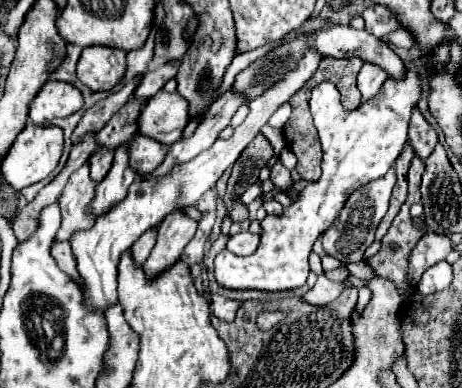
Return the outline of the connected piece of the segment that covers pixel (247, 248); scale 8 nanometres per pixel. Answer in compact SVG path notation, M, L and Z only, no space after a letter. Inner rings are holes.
M241 232L241 234L231 236L227 248L229 248L229 252L233 252L237 256L249 256L257 250L257 244L259 244L259 236L251 234L251 232Z

